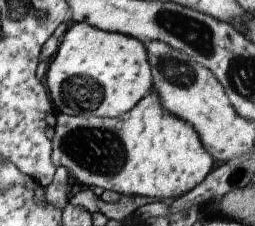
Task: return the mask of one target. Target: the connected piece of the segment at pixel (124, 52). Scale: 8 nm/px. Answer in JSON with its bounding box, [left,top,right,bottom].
[44,22,152,118]

